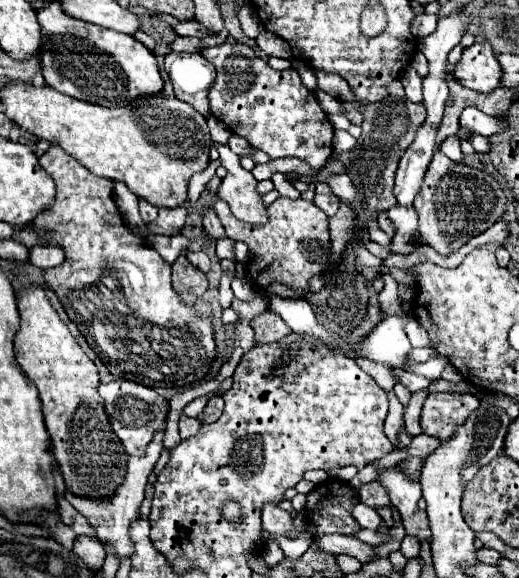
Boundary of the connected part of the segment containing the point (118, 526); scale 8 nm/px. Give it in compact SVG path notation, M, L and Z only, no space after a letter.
M158 430L154 432L154 438L152 442L148 444L144 456L140 458L128 458L126 462L126 476L124 476L124 482L118 484L118 488L114 490L112 496L106 496L106 498L88 498L88 496L78 496L78 494L72 494L72 492L66 492L66 500L90 522L90 526L96 530L96 538L100 540L100 544L106 548L112 548L116 558L122 562L126 558L130 558L134 554L134 546L130 542L130 536L128 536L128 528L130 524L138 518L138 508L144 500L144 488L146 488L146 480L148 480L148 474L152 472L154 464L158 462L160 458L160 452L162 452L162 440L164 440L164 430Z

